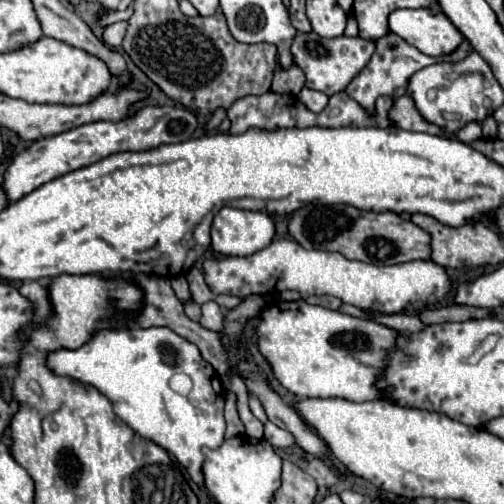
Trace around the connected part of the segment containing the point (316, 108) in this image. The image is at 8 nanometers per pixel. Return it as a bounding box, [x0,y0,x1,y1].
[298,88,328,112]

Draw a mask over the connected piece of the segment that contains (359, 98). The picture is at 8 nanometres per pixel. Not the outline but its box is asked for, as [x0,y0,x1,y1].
[346,32,440,114]

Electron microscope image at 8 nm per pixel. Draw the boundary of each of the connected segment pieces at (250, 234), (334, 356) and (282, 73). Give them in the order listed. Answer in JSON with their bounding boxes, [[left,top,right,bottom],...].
[[212,208,274,256],[254,300,396,402],[272,66,304,96]]

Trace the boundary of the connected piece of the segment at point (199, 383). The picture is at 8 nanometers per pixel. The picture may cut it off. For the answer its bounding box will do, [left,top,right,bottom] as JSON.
[48,328,224,488]

